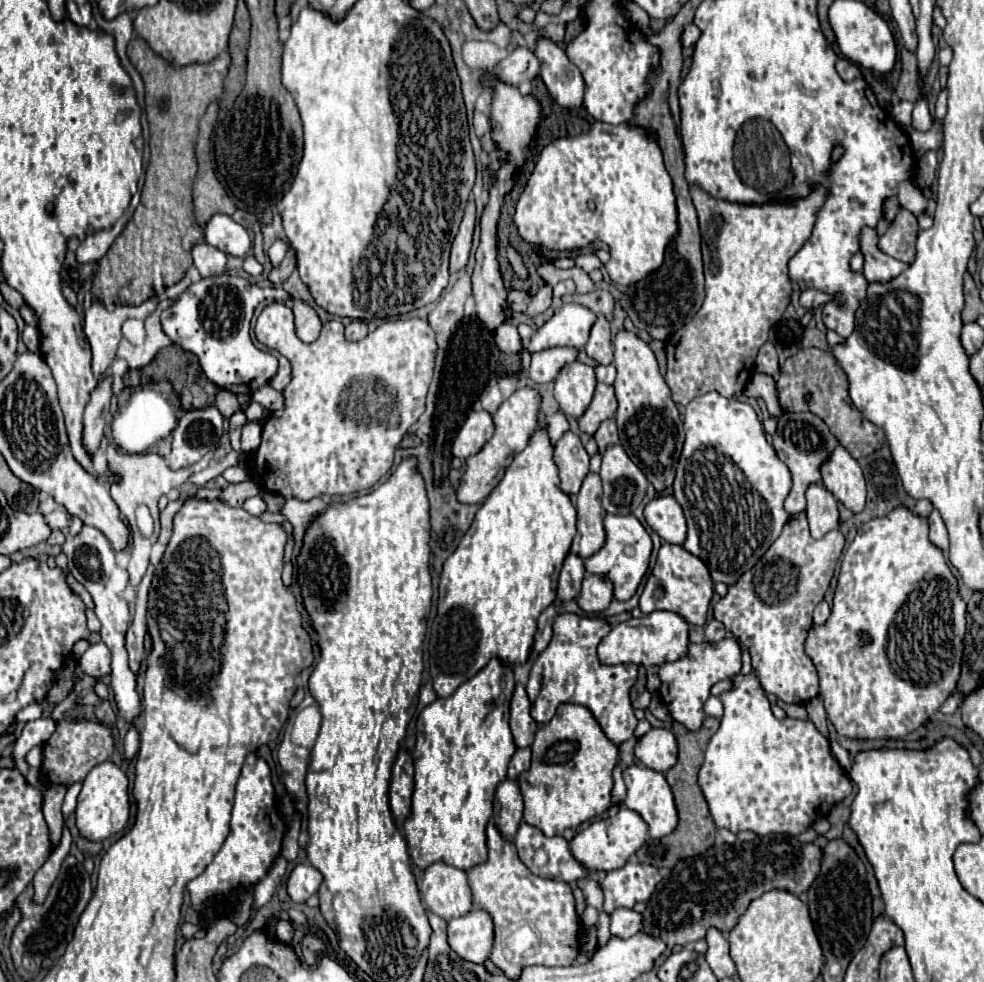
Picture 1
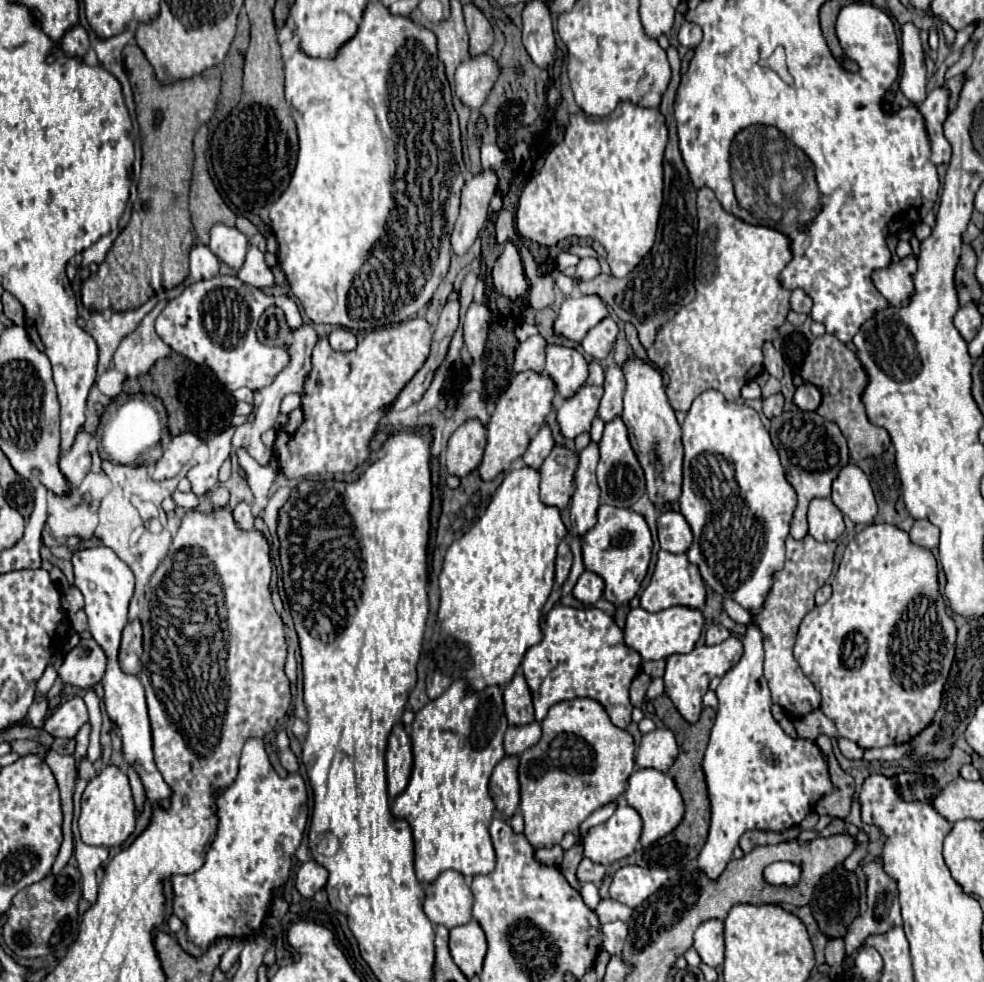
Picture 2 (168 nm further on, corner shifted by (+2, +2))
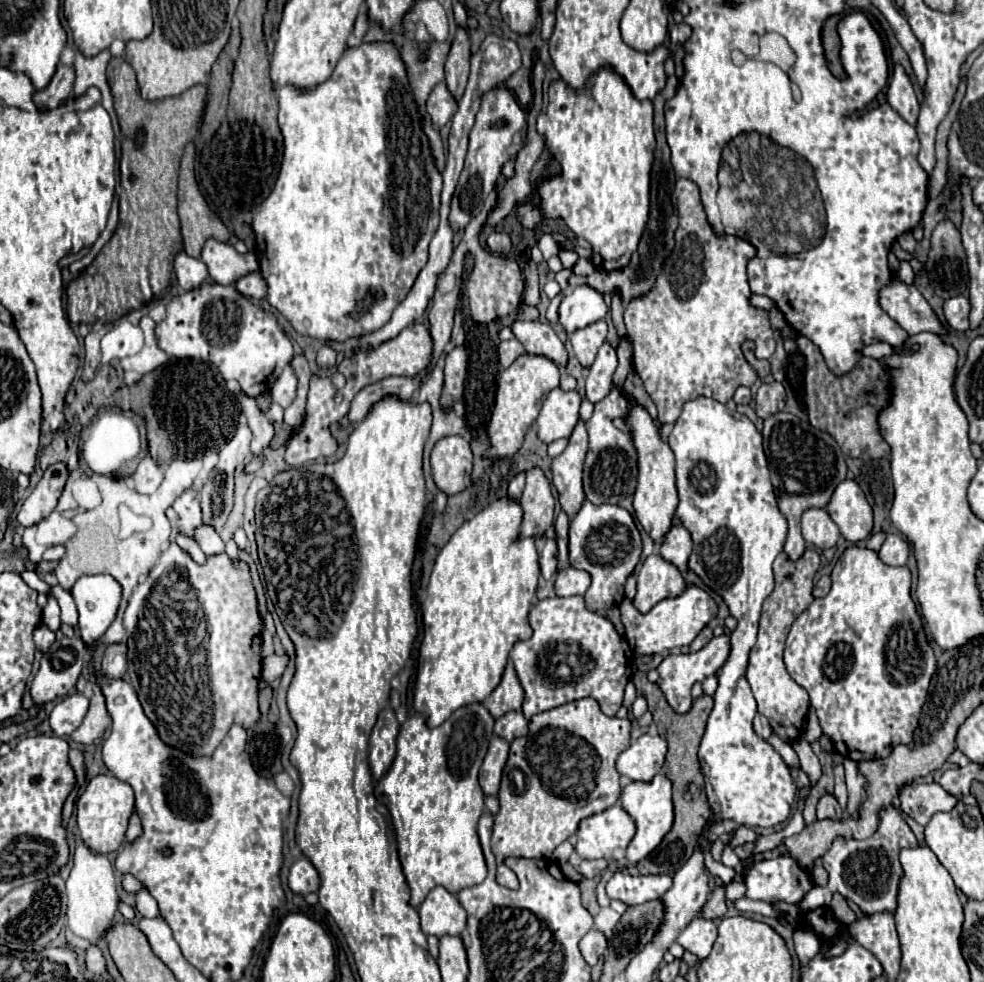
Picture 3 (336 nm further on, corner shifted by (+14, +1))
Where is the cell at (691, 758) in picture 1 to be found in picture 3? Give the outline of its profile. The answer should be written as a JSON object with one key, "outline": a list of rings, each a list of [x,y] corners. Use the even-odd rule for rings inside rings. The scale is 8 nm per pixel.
{"outline":[[[635,672],[631,680],[637,688],[637,696],[645,696],[649,708],[653,708],[651,714],[653,714],[653,722],[657,724],[659,736],[665,738],[669,744],[667,758],[663,764],[663,774],[673,782],[673,804],[675,804],[673,828],[667,832],[661,844],[637,864],[637,872],[673,876],[685,864],[685,858],[693,854],[697,838],[709,818],[709,804],[705,802],[705,782],[701,778],[701,768],[697,762],[697,746],[701,742],[701,734],[705,732],[705,718],[709,718],[709,710],[713,708],[713,698],[701,696],[693,702],[693,708],[687,714],[675,714],[673,708],[665,702],[665,696],[657,688],[657,684],[651,684],[645,678],[645,672]]]}

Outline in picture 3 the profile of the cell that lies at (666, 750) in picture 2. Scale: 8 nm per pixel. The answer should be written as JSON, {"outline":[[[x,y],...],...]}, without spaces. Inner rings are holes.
{"outline":[[[643,734],[617,758],[619,774],[625,774],[629,780],[647,782],[653,774],[661,772],[667,752],[667,742],[657,734]]]}

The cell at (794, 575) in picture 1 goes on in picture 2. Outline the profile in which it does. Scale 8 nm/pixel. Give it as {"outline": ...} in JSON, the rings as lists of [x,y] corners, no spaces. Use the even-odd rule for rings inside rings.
{"outline":[[[807,535],[801,541],[795,541],[793,537],[787,539],[787,561],[781,573],[777,573],[777,581],[773,583],[773,589],[765,601],[765,607],[761,613],[757,613],[751,621],[761,627],[765,635],[765,679],[771,689],[773,703],[779,705],[785,715],[795,721],[811,711],[819,709],[821,695],[813,687],[813,683],[803,675],[799,663],[793,657],[793,645],[795,635],[799,629],[801,619],[815,607],[813,595],[817,589],[825,585],[833,571],[833,555],[835,555],[835,541],[819,543],[811,535]]]}

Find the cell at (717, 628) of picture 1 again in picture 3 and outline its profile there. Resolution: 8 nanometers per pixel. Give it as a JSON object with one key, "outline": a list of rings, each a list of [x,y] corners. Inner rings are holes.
{"outline":[[[703,628],[699,634],[697,634],[697,638],[691,642],[691,652],[697,652],[697,650],[701,650],[709,640],[713,638],[713,632],[711,632],[711,628]]]}

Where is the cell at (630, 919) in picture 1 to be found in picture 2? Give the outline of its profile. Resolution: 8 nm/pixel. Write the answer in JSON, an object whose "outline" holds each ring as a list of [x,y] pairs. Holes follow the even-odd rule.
{"outline":[[[613,921],[603,925],[603,949],[609,955],[621,955],[627,937],[627,925],[623,921]]]}

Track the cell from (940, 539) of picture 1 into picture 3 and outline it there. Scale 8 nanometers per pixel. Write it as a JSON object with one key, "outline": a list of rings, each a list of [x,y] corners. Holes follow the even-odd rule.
{"outline":[[[889,534],[879,550],[879,558],[889,566],[905,566],[909,558],[909,542],[903,536]]]}

